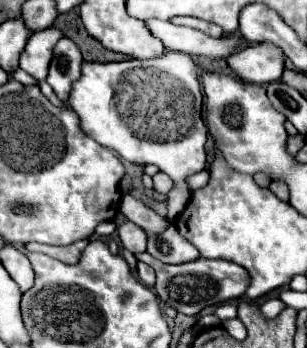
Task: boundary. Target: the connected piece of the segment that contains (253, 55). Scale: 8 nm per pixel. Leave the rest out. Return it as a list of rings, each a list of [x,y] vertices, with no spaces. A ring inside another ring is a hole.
[[[261,42],[233,54],[227,64],[245,82],[269,84],[281,78],[285,70],[285,54],[275,44]]]

